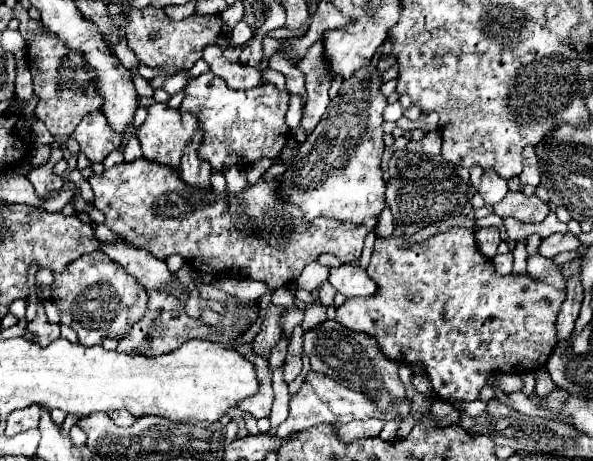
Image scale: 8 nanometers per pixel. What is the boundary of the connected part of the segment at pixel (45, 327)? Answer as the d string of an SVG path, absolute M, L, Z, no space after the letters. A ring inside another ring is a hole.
M38 297L38 299L40 304L37 310L37 315L33 322L27 324L27 332L35 336L35 340L37 340L39 346L49 346L51 340L57 340L57 338L59 338L59 324L51 324L51 322L47 322L43 304L46 299L41 297Z

